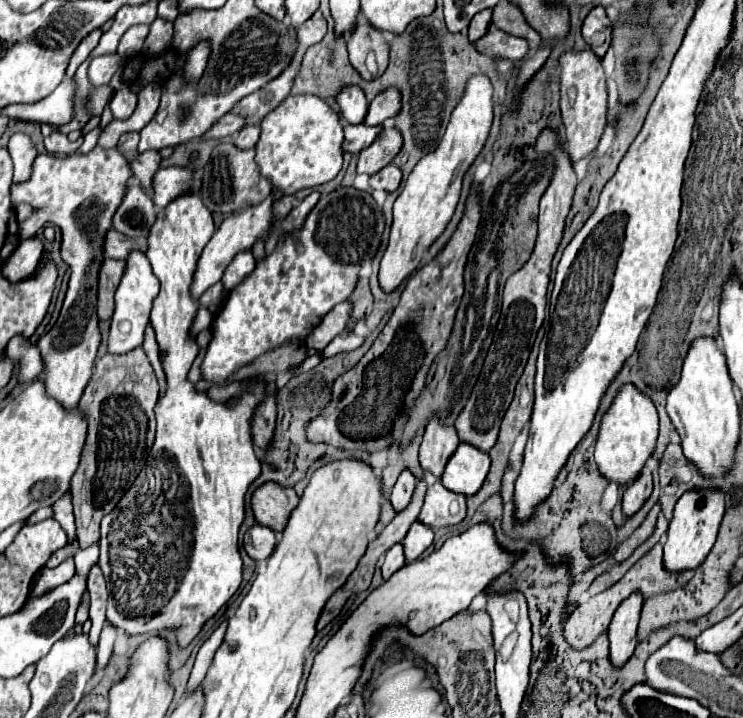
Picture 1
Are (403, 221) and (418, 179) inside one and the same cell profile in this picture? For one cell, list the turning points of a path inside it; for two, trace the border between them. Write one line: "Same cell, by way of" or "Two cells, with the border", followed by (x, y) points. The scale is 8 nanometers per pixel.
Same cell, by way of (406, 220)

